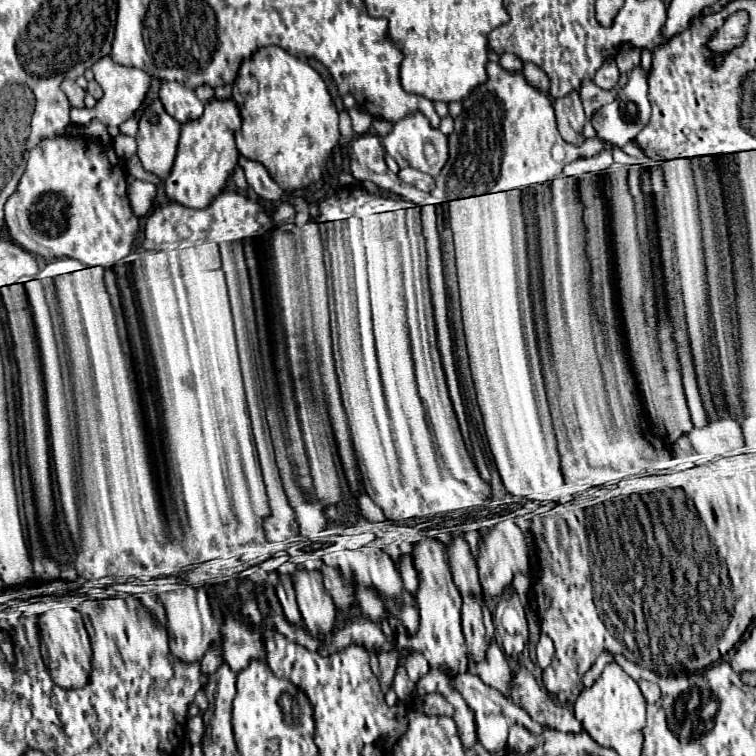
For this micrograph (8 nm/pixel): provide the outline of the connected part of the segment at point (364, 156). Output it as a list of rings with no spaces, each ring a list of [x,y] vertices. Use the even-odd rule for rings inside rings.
[[[364,133],[350,145],[350,171],[358,181],[374,181],[378,187],[392,191],[414,205],[436,205],[440,203],[430,193],[418,191],[412,185],[404,185],[394,173],[390,173],[384,161],[384,145],[378,135]]]

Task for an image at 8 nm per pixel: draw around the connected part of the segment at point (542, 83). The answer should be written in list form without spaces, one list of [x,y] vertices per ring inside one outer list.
[[[526,63],[526,65],[524,65],[524,69],[522,69],[522,73],[526,75],[528,83],[532,83],[532,85],[536,85],[540,91],[548,93],[548,87],[550,87],[548,75],[546,75],[538,65],[534,65],[534,63]]]

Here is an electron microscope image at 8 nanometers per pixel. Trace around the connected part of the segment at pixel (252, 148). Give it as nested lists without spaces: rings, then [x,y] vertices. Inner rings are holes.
[[[262,47],[240,67],[232,83],[232,99],[242,117],[242,127],[236,131],[240,155],[262,163],[286,191],[308,189],[322,179],[328,157],[340,139],[338,111],[322,77],[308,63],[282,47]],[[254,79],[258,83],[256,93]]]

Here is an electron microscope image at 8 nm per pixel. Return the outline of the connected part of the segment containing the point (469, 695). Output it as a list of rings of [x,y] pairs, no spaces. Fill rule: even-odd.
[[[464,673],[464,675],[456,675],[452,683],[454,683],[454,687],[462,693],[462,697],[464,697],[466,703],[468,703],[468,707],[474,711],[474,715],[476,715],[478,741],[484,745],[486,751],[492,753],[492,751],[504,749],[506,745],[498,745],[498,743],[506,743],[506,739],[508,739],[508,727],[514,725],[514,723],[524,725],[524,727],[530,729],[532,733],[542,733],[542,731],[544,731],[544,727],[538,725],[538,723],[534,723],[534,721],[528,717],[526,711],[522,711],[520,707],[516,707],[516,705],[514,705],[510,699],[506,699],[500,691],[496,691],[496,689],[484,685],[484,683],[480,681],[480,677],[476,677],[476,675],[472,675],[472,673]]]

